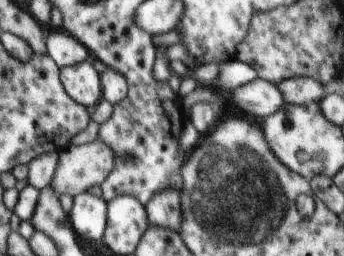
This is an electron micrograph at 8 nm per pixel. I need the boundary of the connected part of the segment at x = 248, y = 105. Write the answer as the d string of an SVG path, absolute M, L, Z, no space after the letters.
M260 77L234 89L232 100L244 114L262 120L280 110L285 103L280 89Z

